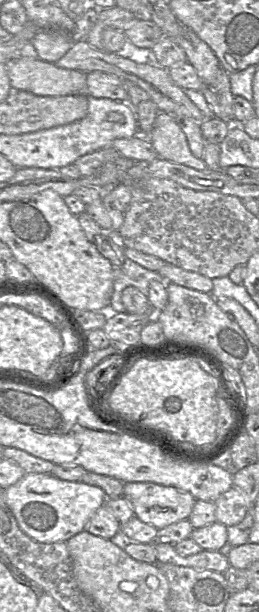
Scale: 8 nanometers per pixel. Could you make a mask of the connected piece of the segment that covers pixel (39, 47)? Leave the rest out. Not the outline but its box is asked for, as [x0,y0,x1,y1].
[31,30,75,63]

